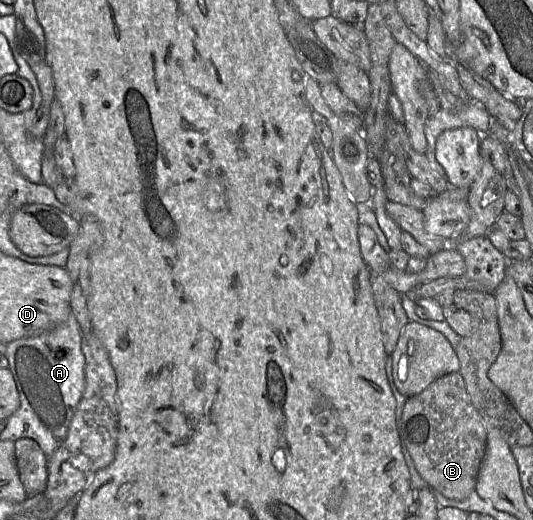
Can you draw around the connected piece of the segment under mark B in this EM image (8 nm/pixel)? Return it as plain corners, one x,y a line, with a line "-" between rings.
460,372
445,374
421,393
409,397
403,407
401,424
414,465
431,489
456,501
466,499
475,491
488,431
471,402

